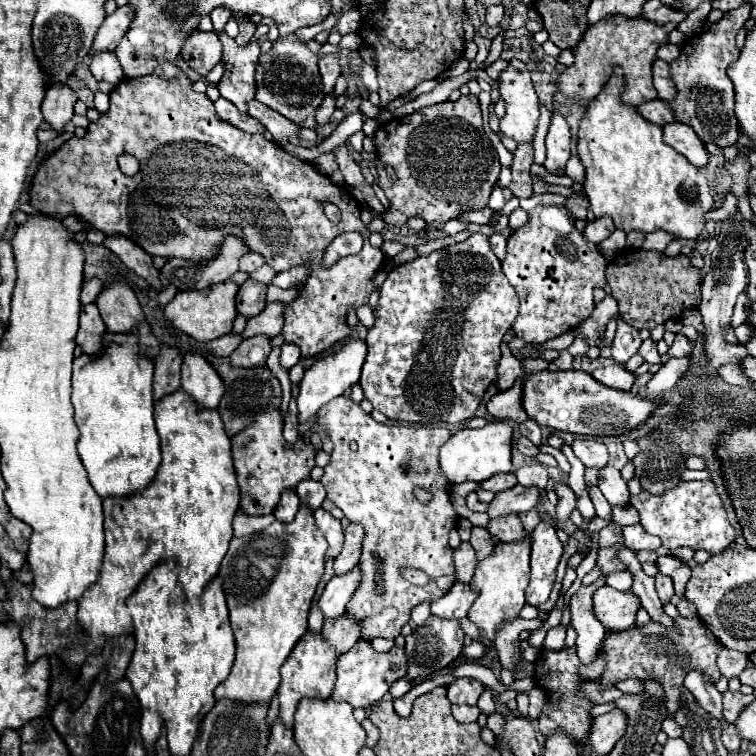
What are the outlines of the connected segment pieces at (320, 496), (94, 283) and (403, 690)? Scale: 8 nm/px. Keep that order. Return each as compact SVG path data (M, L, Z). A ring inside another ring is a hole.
M311 478L299 482L297 488L295 488L295 492L297 492L297 496L301 498L301 502L305 502L311 510L321 508L321 504L323 504L323 500L325 500L325 488L323 488L319 482L311 480Z
M91 278L89 282L83 284L83 290L81 290L81 302L83 302L83 304L93 302L93 300L101 294L103 288L105 288L105 282L103 282L103 280L99 280L99 278Z
M401 678L401 680L397 680L397 682L393 682L391 684L391 688L389 688L389 694L393 696L393 698L401 698L403 694L407 694L409 690L411 690L411 682L409 680L405 680L405 678Z

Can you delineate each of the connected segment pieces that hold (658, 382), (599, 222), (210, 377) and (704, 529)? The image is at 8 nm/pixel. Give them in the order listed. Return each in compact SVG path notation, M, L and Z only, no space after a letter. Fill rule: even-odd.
M671 358L669 362L661 364L659 372L647 382L645 392L647 394L663 394L663 392L671 390L679 382L683 372L687 372L687 358Z
M603 216L603 218L595 218L593 222L589 222L587 228L585 228L585 232L583 232L583 236L585 236L587 242L599 244L599 242L603 242L605 238L609 238L613 230L615 230L613 220L611 220L609 216Z
M187 354L183 358L181 388L193 398L199 408L215 410L225 392L223 380L215 368L199 354Z
M705 480L705 482L679 482L673 490L667 490L661 496L641 492L639 496L631 496L631 504L637 508L637 512L641 516L641 526L649 534L659 536L661 542L663 542L663 548L667 548L667 550L687 546L691 550L707 550L711 556L715 556L715 554L721 554L725 548L729 548L729 544L735 542L735 528L729 524L723 502L721 502L721 498L717 494L717 488L711 480Z

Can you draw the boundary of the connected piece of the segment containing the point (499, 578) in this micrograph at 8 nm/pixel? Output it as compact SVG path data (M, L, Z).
M529 536L523 544L497 544L493 554L479 562L475 568L475 576L471 580L471 588L477 592L477 600L469 610L469 620L479 628L481 638L493 642L497 630L515 618L519 618L521 608L525 606L525 588L529 584Z

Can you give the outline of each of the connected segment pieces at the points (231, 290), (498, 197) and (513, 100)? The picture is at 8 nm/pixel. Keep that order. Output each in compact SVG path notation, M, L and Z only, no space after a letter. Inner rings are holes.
M231 280L209 286L205 290L191 290L191 292L177 292L177 296L165 306L165 318L183 334L193 336L197 342L209 342L221 338L231 332L233 320L237 318L235 308L235 294L239 286Z
M495 186L489 198L488 206L493 211L501 211L505 205L505 198L499 186Z
M513 58L499 76L499 82L499 92L507 108L501 118L501 132L517 144L531 144L539 122L539 100L527 64Z

